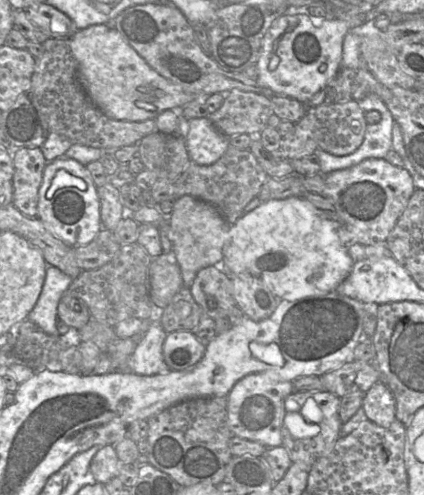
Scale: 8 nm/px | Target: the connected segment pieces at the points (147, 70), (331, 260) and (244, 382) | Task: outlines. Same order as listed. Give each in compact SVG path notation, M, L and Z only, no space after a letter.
M114 20L76 30L70 38L70 47L79 84L88 98L111 119L132 122L154 119L165 110L182 108L193 100L205 104L209 96L186 92L158 74L114 28Z
M303 196L263 201L230 225L223 261L230 274L249 273L259 278L280 301L295 301L335 291L350 274L354 260L339 235L337 220L323 216Z
M270 371L252 373L240 379L227 395L228 422L233 434L261 443L266 448L281 446L281 428L287 413L284 401L294 392L292 382Z

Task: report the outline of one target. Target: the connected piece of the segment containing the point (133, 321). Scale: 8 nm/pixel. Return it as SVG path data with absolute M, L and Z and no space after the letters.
M155 305L155 315L151 318L128 318L115 325L115 333L120 338L143 333L143 337L129 358L128 371L148 376L172 371L163 356L163 344L167 333L160 322L162 310Z

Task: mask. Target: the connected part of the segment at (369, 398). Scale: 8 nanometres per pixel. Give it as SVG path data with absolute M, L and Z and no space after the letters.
M381 381L364 393L362 407L371 422L388 428L396 419L396 400L391 390Z

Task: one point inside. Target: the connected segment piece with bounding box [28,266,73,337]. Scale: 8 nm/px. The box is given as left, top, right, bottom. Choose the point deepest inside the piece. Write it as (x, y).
(44, 314)

